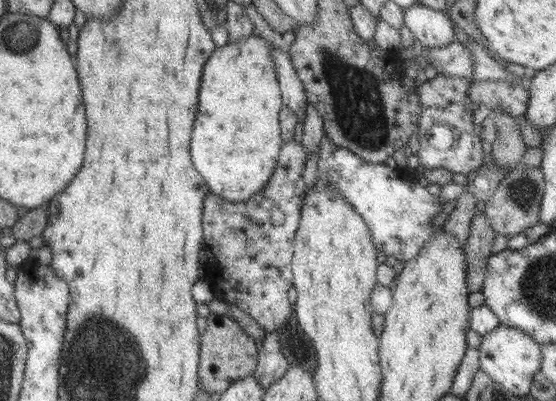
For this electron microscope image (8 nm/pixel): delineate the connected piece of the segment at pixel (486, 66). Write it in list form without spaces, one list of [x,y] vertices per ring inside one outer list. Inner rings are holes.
[[[472,39],[464,45],[468,48],[474,60],[474,72],[472,72],[469,78],[471,81],[483,79],[492,81],[501,80],[503,82],[524,82],[521,77],[515,76],[504,69],[501,61],[495,61],[489,57],[483,51],[483,48]]]

